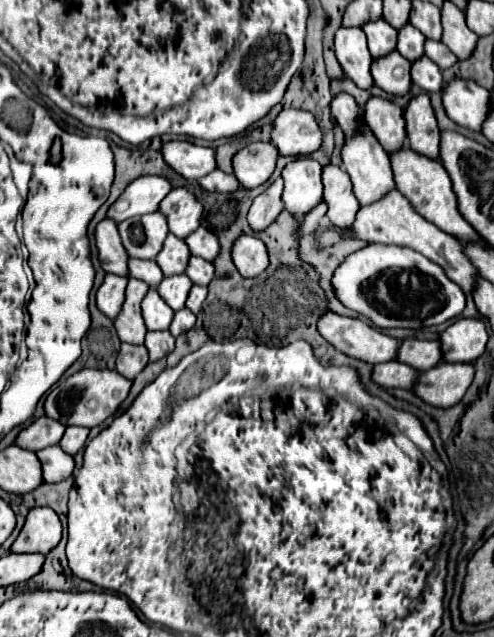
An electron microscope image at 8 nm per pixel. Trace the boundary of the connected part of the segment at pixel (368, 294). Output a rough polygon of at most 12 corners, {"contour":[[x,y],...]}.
{"contour":[[369,244],[335,270],[337,298],[379,328],[465,308],[443,268]]}

